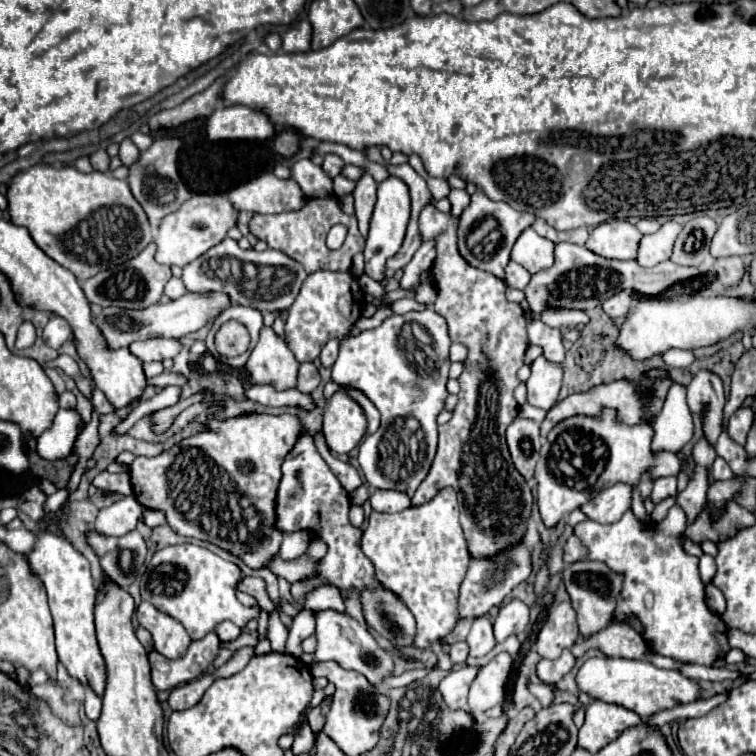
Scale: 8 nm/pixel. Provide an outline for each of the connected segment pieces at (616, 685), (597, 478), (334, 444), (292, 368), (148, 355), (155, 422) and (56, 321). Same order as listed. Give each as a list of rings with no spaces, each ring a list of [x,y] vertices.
[[[608,656],[586,660],[576,674],[576,684],[578,690],[586,692],[590,698],[620,704],[628,710],[634,710],[642,720],[650,718],[662,708],[674,708],[682,702],[694,702],[700,696],[698,684],[680,674],[678,670],[662,670],[646,660],[626,660]]]
[[[602,408],[598,416],[570,416],[558,422],[540,448],[540,460],[534,472],[538,482],[536,502],[544,524],[558,524],[560,518],[614,482],[638,484],[638,474],[650,470],[650,462],[654,462],[654,454],[650,454],[652,434],[654,430],[648,422],[628,426],[618,420],[614,408]]]
[[[340,388],[324,408],[324,436],[330,450],[350,452],[366,434],[366,416],[360,404]]]
[[[262,326],[260,340],[246,362],[250,378],[258,384],[272,384],[276,390],[286,390],[296,386],[298,366],[300,364],[284,338],[280,338],[272,328]]]
[[[150,338],[150,340],[142,340],[142,342],[132,342],[130,352],[142,362],[152,362],[152,360],[174,358],[180,352],[180,344],[178,344],[178,340]]]
[[[208,392],[196,393],[190,398],[180,399],[177,404],[171,407],[167,407],[154,412],[151,416],[152,431],[156,434],[165,433],[179,413],[181,413],[190,405],[200,402],[203,396],[207,393]]]
[[[52,316],[50,322],[48,322],[46,328],[44,328],[42,338],[44,338],[44,342],[46,342],[48,346],[52,346],[52,348],[60,348],[66,340],[72,338],[68,322],[66,322],[64,318],[60,318],[60,316]]]

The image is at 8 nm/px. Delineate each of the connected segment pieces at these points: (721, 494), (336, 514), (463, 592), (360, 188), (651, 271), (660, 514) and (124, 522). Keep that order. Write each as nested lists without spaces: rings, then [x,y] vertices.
[[[734,478],[734,480],[726,480],[726,482],[714,482],[708,490],[708,500],[716,506],[716,508],[722,508],[728,500],[732,500],[732,494],[738,494],[740,486],[742,486],[744,478]]]
[[[304,434],[298,440],[298,446],[294,446],[294,450],[286,456],[282,464],[282,474],[284,476],[276,498],[276,527],[282,532],[290,532],[302,526],[302,530],[312,530],[314,534],[318,534],[318,538],[328,544],[328,554],[320,560],[318,576],[292,584],[294,598],[298,602],[304,602],[304,594],[324,582],[330,582],[340,590],[364,590],[380,586],[380,582],[374,578],[372,562],[360,550],[362,530],[354,528],[348,520],[348,492],[342,488],[324,458],[318,454],[310,434]]]
[[[524,538],[518,540],[516,544],[508,546],[506,550],[502,550],[496,556],[472,558],[470,566],[468,566],[468,572],[466,572],[466,578],[460,584],[460,596],[458,596],[458,616],[460,616],[460,620],[484,616],[490,608],[500,606],[502,600],[520,582],[524,582],[530,574],[532,574],[532,558],[530,558],[530,550],[528,550]]]
[[[362,174],[362,178],[356,182],[356,188],[352,192],[352,196],[356,200],[358,226],[360,226],[360,233],[364,238],[367,237],[370,216],[372,216],[372,210],[374,210],[376,188],[378,188],[378,184],[374,182],[374,178],[370,174]]]
[[[558,242],[554,244],[554,264],[546,270],[538,270],[532,274],[532,286],[528,288],[526,282],[530,282],[530,272],[524,266],[518,266],[516,262],[508,262],[506,266],[506,284],[516,290],[524,290],[526,302],[530,304],[530,310],[540,316],[548,308],[564,308],[564,310],[592,310],[598,304],[602,304],[606,298],[622,292],[622,290],[634,290],[644,296],[660,296],[664,294],[672,284],[698,276],[700,270],[696,268],[684,268],[674,266],[674,262],[666,260],[652,268],[638,266],[636,260],[608,260],[594,252],[590,252],[586,246],[576,246],[570,242]]]
[[[669,497],[654,507],[653,512],[651,513],[651,518],[654,522],[660,522],[663,520],[668,513],[668,510],[676,504],[675,497]]]
[[[124,496],[122,500],[116,500],[112,506],[98,512],[94,528],[106,536],[124,536],[136,528],[140,512],[142,506],[138,506],[138,500],[134,496]]]

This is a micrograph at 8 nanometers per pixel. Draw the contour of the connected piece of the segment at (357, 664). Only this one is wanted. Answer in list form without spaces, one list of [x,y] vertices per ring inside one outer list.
[[[316,610],[312,614],[314,614],[314,620],[316,620],[318,648],[316,648],[314,654],[302,654],[302,658],[300,658],[302,662],[310,664],[312,660],[316,660],[316,662],[334,660],[342,668],[354,670],[354,672],[366,676],[370,684],[378,684],[380,678],[392,674],[392,670],[394,670],[392,658],[376,644],[372,634],[366,628],[362,628],[350,614],[338,612],[338,610]]]

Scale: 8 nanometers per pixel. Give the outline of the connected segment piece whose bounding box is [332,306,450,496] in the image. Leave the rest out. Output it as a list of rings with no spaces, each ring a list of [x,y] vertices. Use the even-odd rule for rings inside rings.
[[[426,306],[426,308],[420,310],[420,312],[414,310],[414,312],[406,312],[406,314],[402,314],[402,316],[390,316],[390,318],[386,318],[378,328],[364,330],[364,332],[362,332],[360,336],[356,336],[356,338],[342,338],[342,340],[340,340],[340,354],[338,354],[338,358],[336,358],[334,366],[332,366],[332,382],[340,384],[340,386],[346,386],[346,388],[352,388],[352,390],[360,390],[360,392],[378,408],[378,412],[380,412],[381,416],[378,432],[370,434],[370,436],[362,442],[360,454],[358,454],[360,468],[362,468],[364,478],[366,478],[366,482],[368,482],[370,486],[374,486],[374,488],[384,488],[384,490],[408,490],[408,496],[412,496],[412,494],[416,492],[416,488],[408,488],[410,478],[412,478],[412,484],[414,484],[414,482],[420,480],[420,474],[424,474],[424,472],[430,468],[430,462],[434,460],[436,444],[438,444],[438,424],[436,424],[436,416],[438,416],[438,412],[444,410],[444,400],[446,400],[446,396],[448,396],[448,390],[446,390],[448,368],[450,368],[448,350],[450,350],[450,336],[448,336],[446,318],[440,316],[432,306]],[[406,322],[418,322],[418,324],[424,326],[424,328],[428,330],[428,334],[434,338],[434,350],[436,350],[438,360],[440,360],[440,368],[438,368],[438,372],[436,372],[436,378],[422,378],[422,376],[414,370],[414,366],[412,366],[412,362],[408,360],[406,352],[398,346],[400,328],[402,328]],[[398,416],[400,416],[400,418],[410,418],[410,416],[416,418],[416,420],[420,422],[420,428],[422,428],[422,434],[424,434],[424,442],[426,442],[426,458],[424,458],[420,470],[418,470],[416,474],[410,474],[410,478],[388,478],[388,476],[384,476],[384,472],[382,472],[380,466],[378,466],[378,460],[380,460],[378,444],[380,444],[380,440],[382,440],[382,436],[384,436],[384,430],[387,430],[389,427],[390,420],[394,420],[394,418],[398,418]]]

